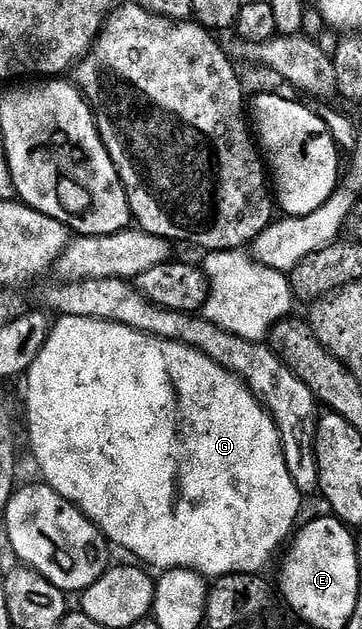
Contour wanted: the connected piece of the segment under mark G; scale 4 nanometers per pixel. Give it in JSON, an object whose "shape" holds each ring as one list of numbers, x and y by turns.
{"shape":[[61,315,59,319,53,323,52,332,46,338,46,346,38,350,38,358,34,358,26,373,28,440,32,443,36,464,44,475,41,476,43,483,66,498,75,508,79,508,85,518,100,529,109,545,116,547,117,544,118,547,125,548,130,555,141,560,137,560,141,565,149,569,189,568,205,578,259,573,259,568,266,567,268,559,279,550,280,543,282,548,285,541,293,535,297,527,296,519,300,516,300,500,302,501,298,486,294,486,294,478,290,478,290,470,286,466,280,445,280,435,268,409,256,399,255,394,236,373,227,372,221,364,189,344,164,340,161,336,151,336,109,320,65,315]]}

